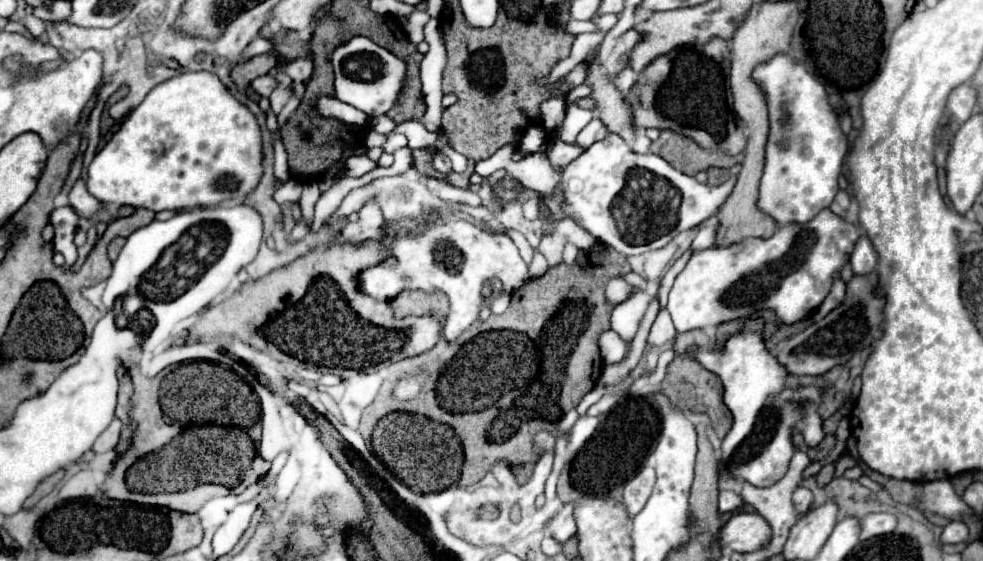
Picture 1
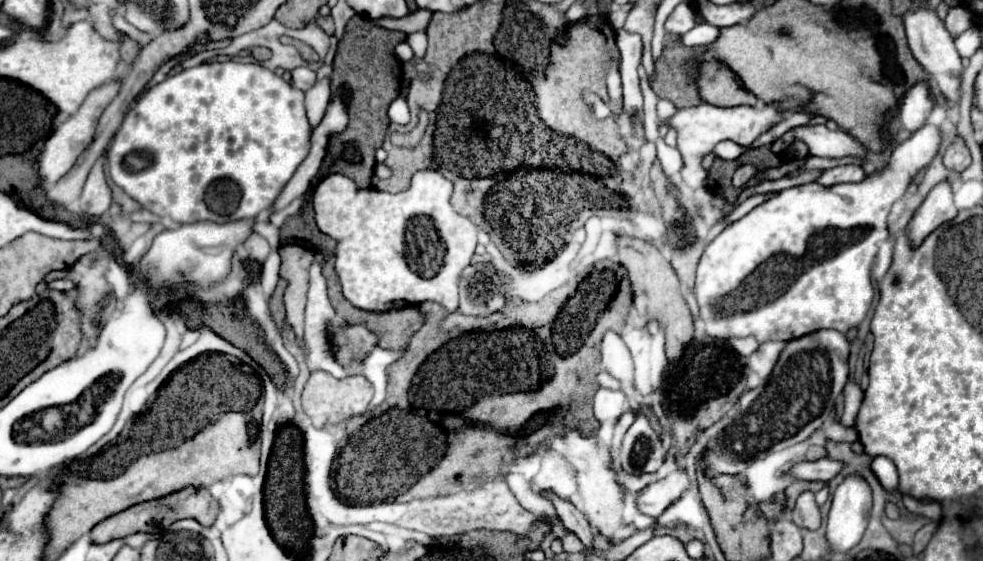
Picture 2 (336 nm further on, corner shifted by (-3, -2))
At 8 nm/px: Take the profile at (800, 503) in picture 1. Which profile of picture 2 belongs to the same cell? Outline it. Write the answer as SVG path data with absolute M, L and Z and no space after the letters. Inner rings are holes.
M803 491L797 497L795 509L791 513L793 523L797 523L797 527L805 527L805 529L819 529L821 525L821 513L819 507L815 503L815 495L811 491Z

